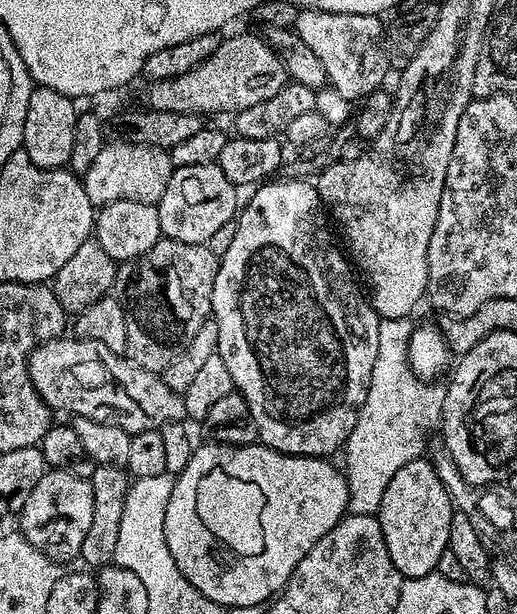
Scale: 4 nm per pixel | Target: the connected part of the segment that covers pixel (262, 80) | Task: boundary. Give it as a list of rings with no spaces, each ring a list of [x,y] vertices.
[[[239,33],[236,37],[224,36],[223,42],[193,71],[177,75],[177,79],[150,82],[146,87],[146,108],[174,113],[228,113],[234,115],[245,111],[245,107],[254,107],[256,103],[265,103],[272,95],[277,95],[281,87],[289,83],[289,78],[281,59],[262,36],[251,33]]]

